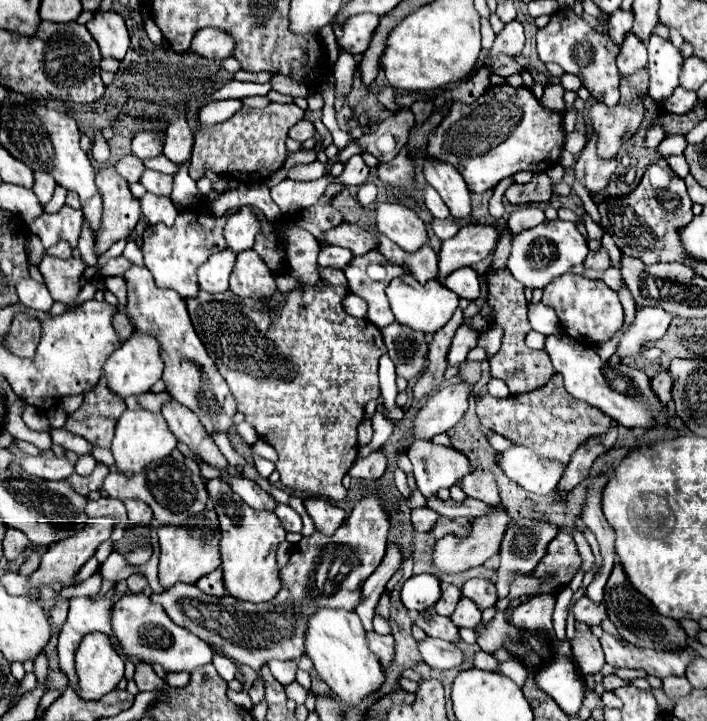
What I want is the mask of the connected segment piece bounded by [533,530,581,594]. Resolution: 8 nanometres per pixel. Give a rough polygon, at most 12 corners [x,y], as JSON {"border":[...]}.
{"border":[[561,530],[549,544],[535,576],[555,576],[541,592],[559,594],[571,582],[581,558]]}

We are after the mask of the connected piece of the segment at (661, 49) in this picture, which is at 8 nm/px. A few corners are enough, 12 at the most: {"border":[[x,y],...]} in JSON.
{"border":[[659,36],[647,42],[649,96],[667,100],[679,86],[683,56]]}

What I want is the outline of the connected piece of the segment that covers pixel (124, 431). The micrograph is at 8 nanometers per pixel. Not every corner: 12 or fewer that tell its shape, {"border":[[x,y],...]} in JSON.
{"border":[[125,410],[111,454],[119,472],[141,472],[177,444],[161,414]]}

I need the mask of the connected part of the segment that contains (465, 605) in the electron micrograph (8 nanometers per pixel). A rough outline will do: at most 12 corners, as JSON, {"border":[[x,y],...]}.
{"border":[[461,596],[451,614],[459,628],[477,628],[481,610]]}

